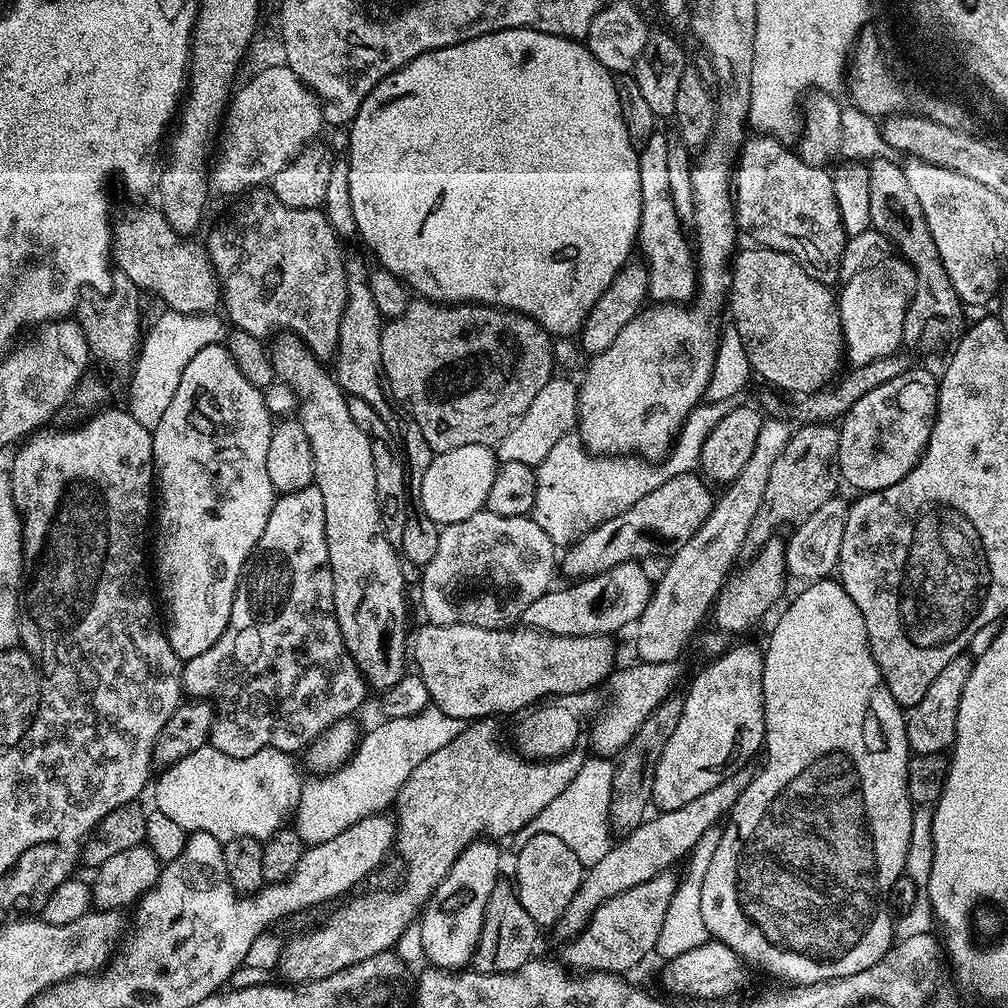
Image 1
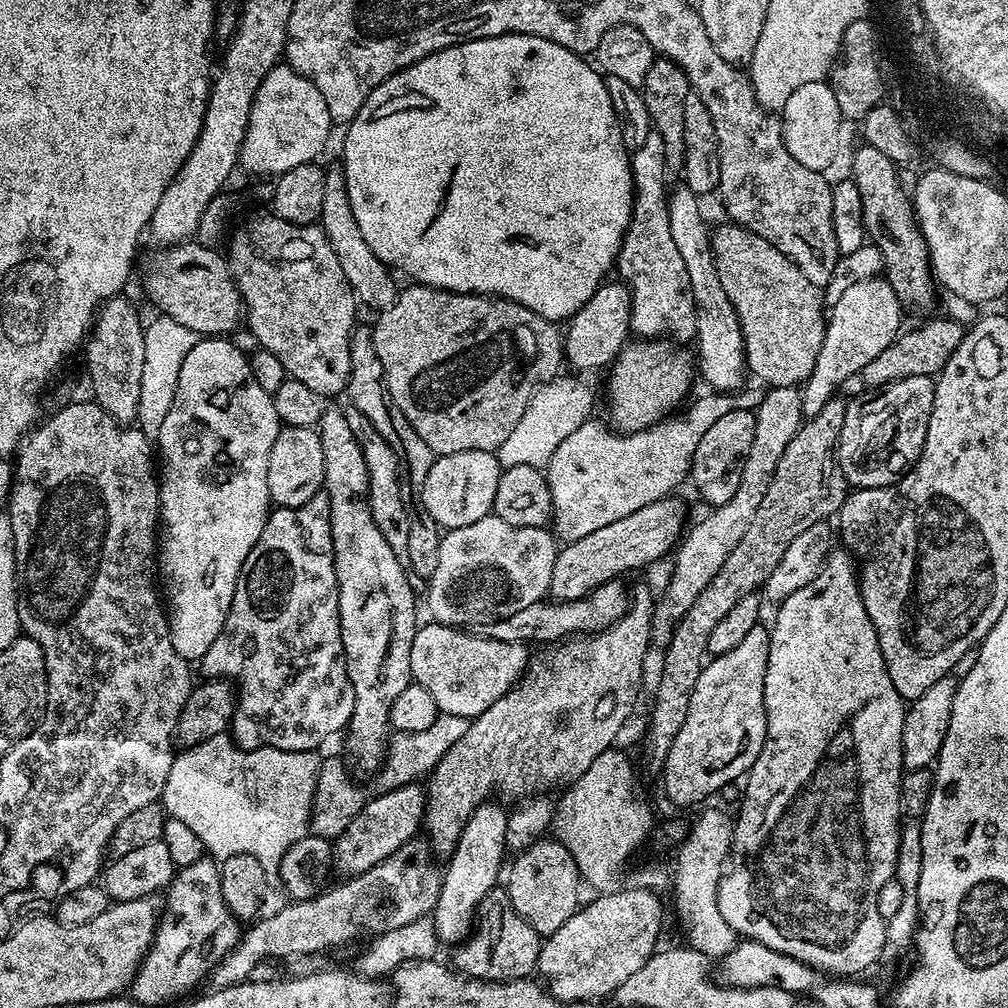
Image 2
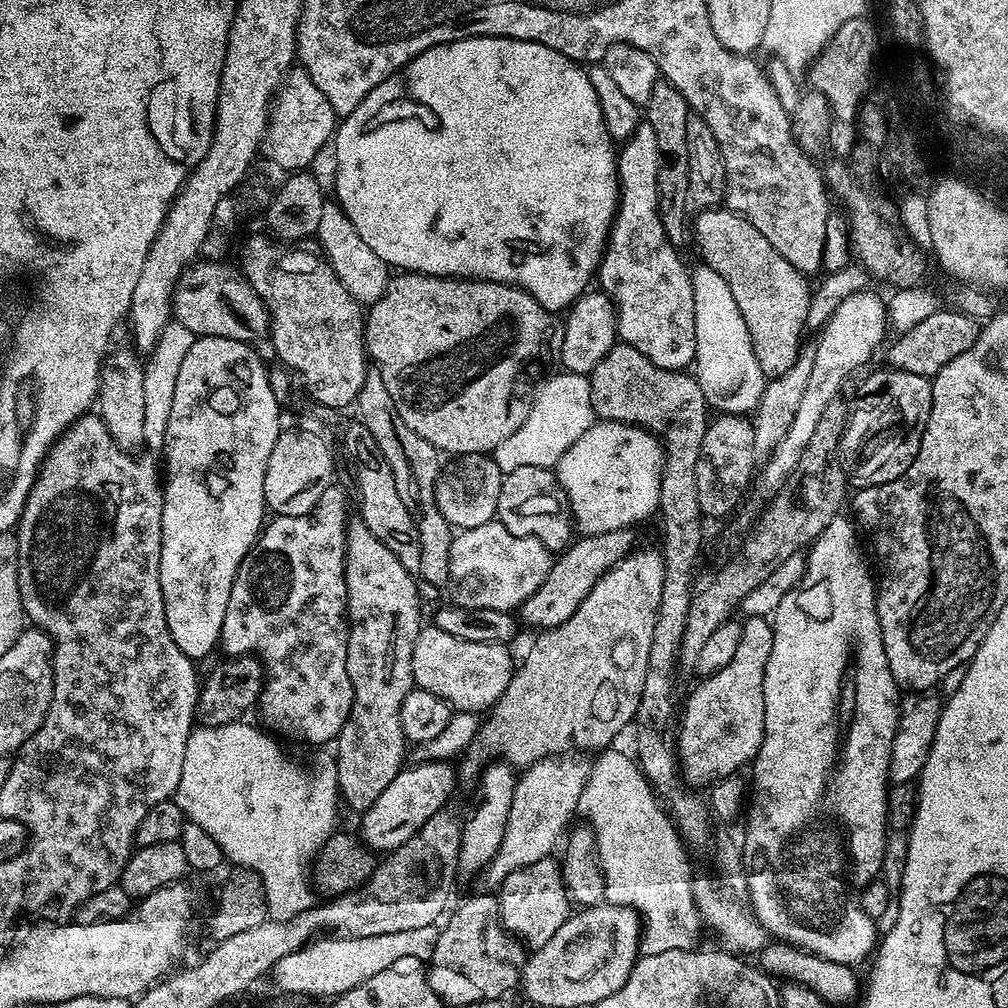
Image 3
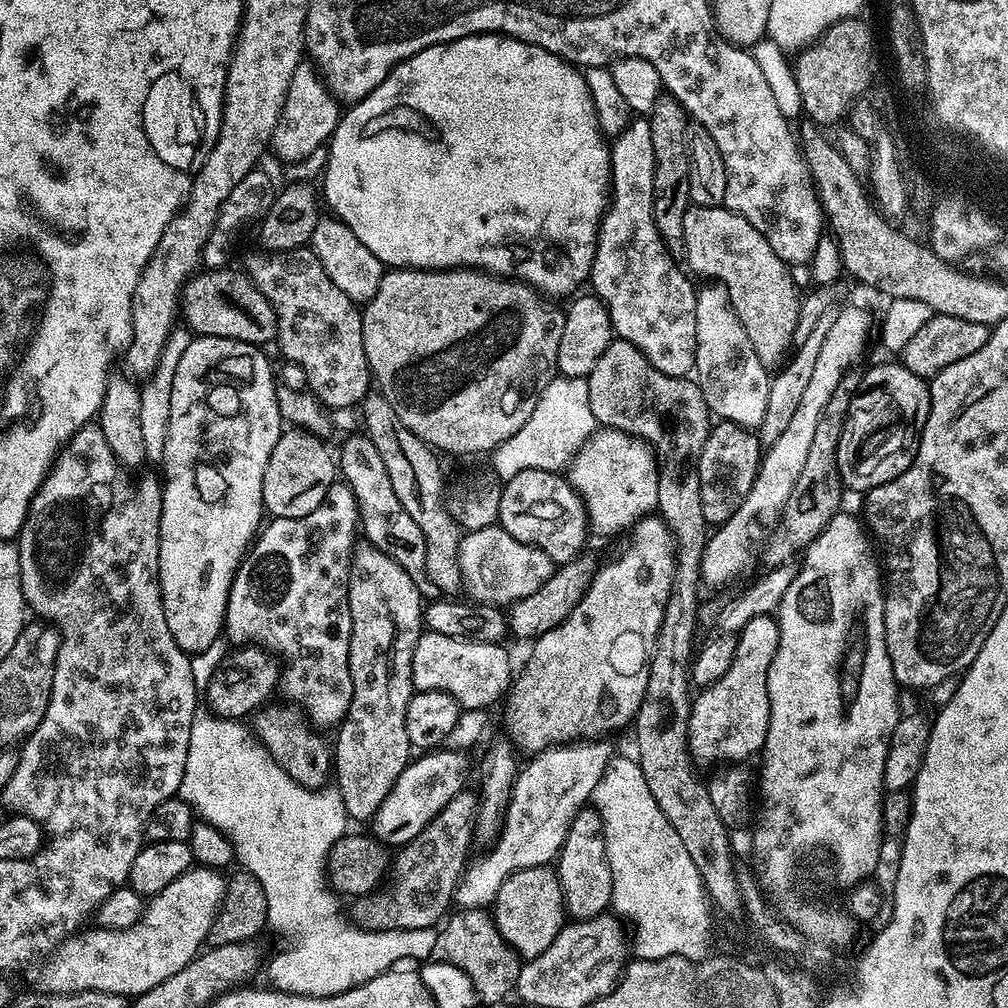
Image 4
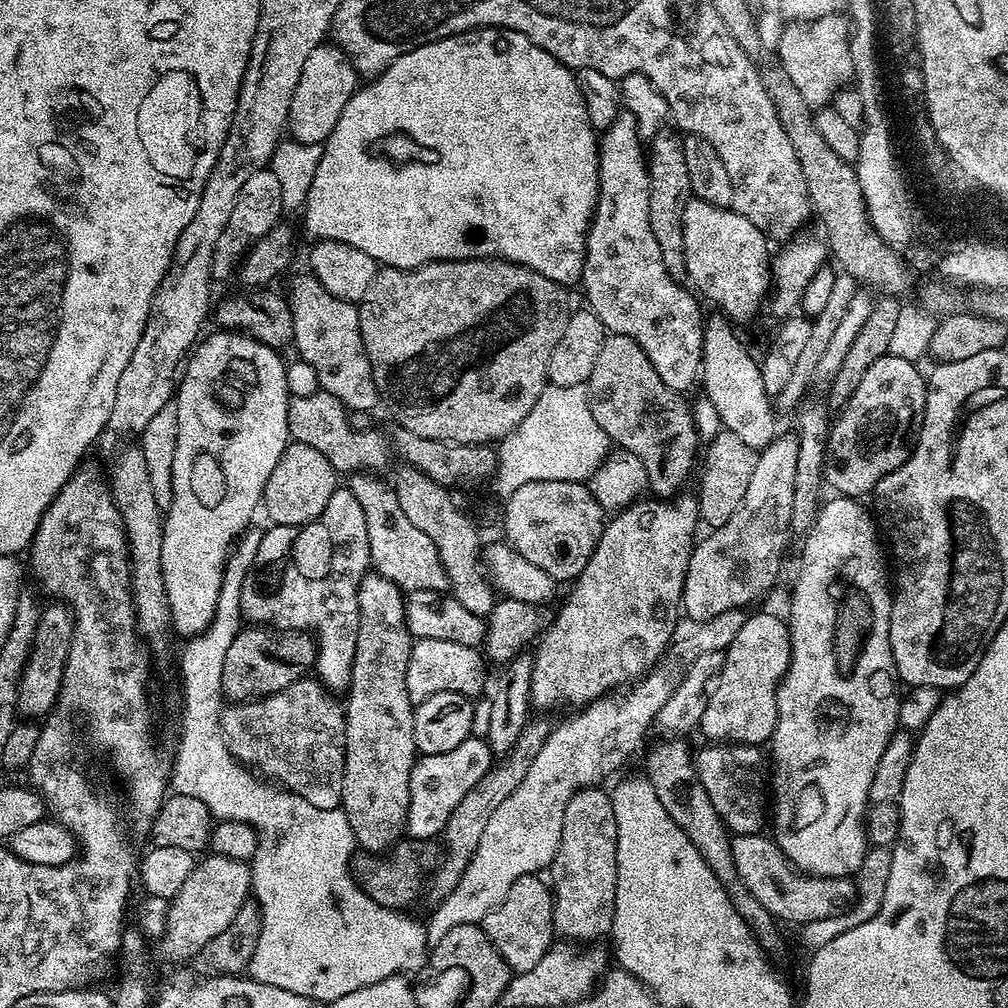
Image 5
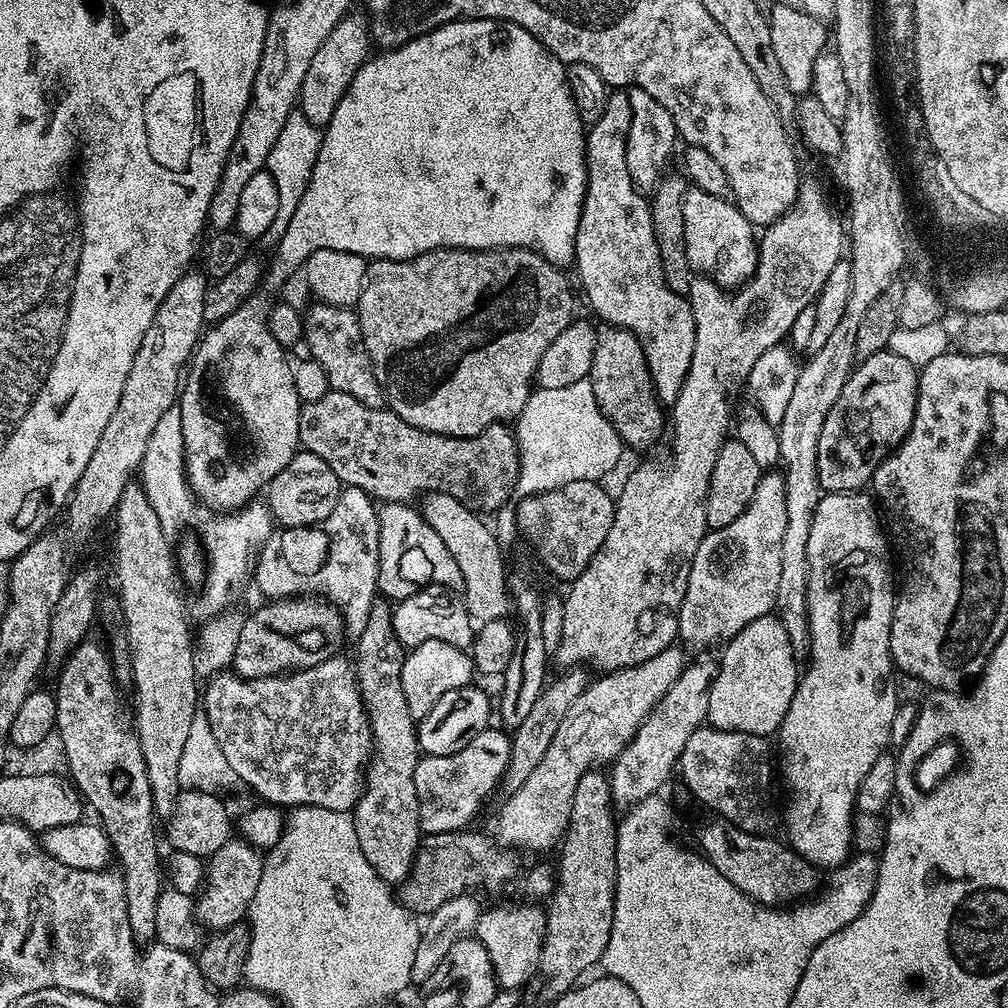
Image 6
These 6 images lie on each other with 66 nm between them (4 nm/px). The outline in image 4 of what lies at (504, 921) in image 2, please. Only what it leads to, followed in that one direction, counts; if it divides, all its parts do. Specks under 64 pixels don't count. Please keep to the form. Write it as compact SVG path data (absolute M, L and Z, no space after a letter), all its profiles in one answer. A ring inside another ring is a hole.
M478 908L453 911L443 921L442 927L436 933L431 959L448 961L461 967L470 976L477 997L488 1004L496 1004L508 995L513 995L522 963L521 957L516 955L496 929L493 917Z

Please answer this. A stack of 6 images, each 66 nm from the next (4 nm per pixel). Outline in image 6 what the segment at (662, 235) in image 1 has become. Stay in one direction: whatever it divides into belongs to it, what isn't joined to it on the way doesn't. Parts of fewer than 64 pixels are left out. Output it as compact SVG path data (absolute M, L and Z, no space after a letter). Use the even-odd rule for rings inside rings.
M616 90L609 95L601 117L587 129L584 159L588 166L588 185L584 187L584 205L576 231L574 269L576 268L577 274L580 275L580 284L584 287L593 310L601 316L601 321L630 330L638 338L646 354L648 369L656 387L656 396L661 405L671 406L675 404L682 390L682 382L686 382L690 358L694 358L696 323L687 299L674 294L674 290L666 286L658 254L658 242L654 238L652 209L645 193L632 181L630 166L626 164L631 117L627 91Z

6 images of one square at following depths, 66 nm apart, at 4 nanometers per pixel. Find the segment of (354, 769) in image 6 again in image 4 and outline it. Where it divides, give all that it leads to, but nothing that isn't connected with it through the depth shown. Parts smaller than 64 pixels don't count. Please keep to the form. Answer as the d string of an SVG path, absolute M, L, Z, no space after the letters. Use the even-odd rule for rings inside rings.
M294 704L286 706L267 705L259 709L252 718L253 733L269 755L282 769L304 788L320 790L331 779L334 768L334 754L331 745L317 733L319 732L307 718L305 711Z

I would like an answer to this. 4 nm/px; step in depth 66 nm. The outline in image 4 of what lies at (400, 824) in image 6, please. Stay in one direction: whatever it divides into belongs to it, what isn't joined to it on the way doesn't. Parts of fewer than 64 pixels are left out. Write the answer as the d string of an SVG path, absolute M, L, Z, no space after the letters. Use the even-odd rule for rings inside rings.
M360 546L355 549L352 558L352 569L348 575L348 605L350 606L350 618L352 619L352 629L350 630L350 682L352 683L352 701L350 702L350 710L344 715L343 720L338 725L340 733L336 736L336 742L334 740L334 784L335 787L340 789L342 802L346 806L349 817L353 821L366 820L368 822L373 819L386 796L390 794L394 782L398 782L402 770L408 765L410 757L414 752L413 746L406 734L406 706L410 702L414 691L412 686L414 646L418 646L418 638L422 635L422 603L420 604L420 599L422 599L422 593L417 581L412 576L406 574L389 556L382 554L371 546Z

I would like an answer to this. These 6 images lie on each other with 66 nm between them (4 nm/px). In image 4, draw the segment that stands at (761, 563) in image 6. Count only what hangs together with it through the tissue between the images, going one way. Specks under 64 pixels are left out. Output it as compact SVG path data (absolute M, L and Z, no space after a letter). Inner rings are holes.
M844 308L835 315L834 326L822 342L822 351L818 354L810 383L802 393L794 418L790 418L786 430L782 430L782 434L778 434L778 438L767 445L760 461L760 469L754 478L754 486L750 486L750 494L746 494L742 506L738 506L738 510L734 510L734 514L708 537L700 566L700 582L705 589L728 588L731 584L738 583L743 576L753 575L751 572L756 560L758 564L758 545L766 536L766 528L764 532L760 525L760 516L776 518L787 508L790 494L798 482L798 474L802 474L802 466L806 466L806 454L810 454L818 418L822 418L822 409L830 394L834 394L834 386L842 382L844 371L859 361L856 359L864 352L871 324L872 320L864 308Z

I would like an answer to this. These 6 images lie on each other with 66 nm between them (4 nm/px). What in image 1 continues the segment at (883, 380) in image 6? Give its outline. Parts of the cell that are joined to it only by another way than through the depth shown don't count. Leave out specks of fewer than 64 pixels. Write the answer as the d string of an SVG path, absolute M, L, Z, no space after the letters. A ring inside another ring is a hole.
M912 366L907 372L892 378L858 399L853 408L842 417L842 423L839 425L840 445L836 458L843 483L845 480L850 487L860 488L856 490L866 493L894 486L894 482L906 478L906 474L914 470L914 466L920 461L928 445L932 423L936 421L937 391L937 377L935 375L932 377L924 368Z

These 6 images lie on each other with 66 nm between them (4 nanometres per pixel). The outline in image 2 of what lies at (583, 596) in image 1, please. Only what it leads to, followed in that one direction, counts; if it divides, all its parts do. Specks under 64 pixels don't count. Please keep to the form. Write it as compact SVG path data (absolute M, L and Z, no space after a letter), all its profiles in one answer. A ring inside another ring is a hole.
M619 579L598 586L582 600L562 600L559 602L539 602L526 607L501 620L485 623L483 635L500 642L529 642L537 640L540 646L548 646L553 642L563 641L577 634L591 634L608 628L618 618L622 618L630 607L630 592L620 585Z

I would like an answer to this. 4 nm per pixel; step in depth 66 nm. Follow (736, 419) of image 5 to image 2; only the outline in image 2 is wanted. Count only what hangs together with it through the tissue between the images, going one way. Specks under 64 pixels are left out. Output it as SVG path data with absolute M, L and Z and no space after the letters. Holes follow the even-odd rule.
M678 184L669 193L668 213L670 214L670 234L677 245L678 254L685 263L696 306L696 364L698 372L718 392L736 392L743 387L746 377L744 340L741 338L737 312L729 295L722 290L718 278L716 260L712 253L710 228L707 228L699 204L699 195L692 193L685 184Z

